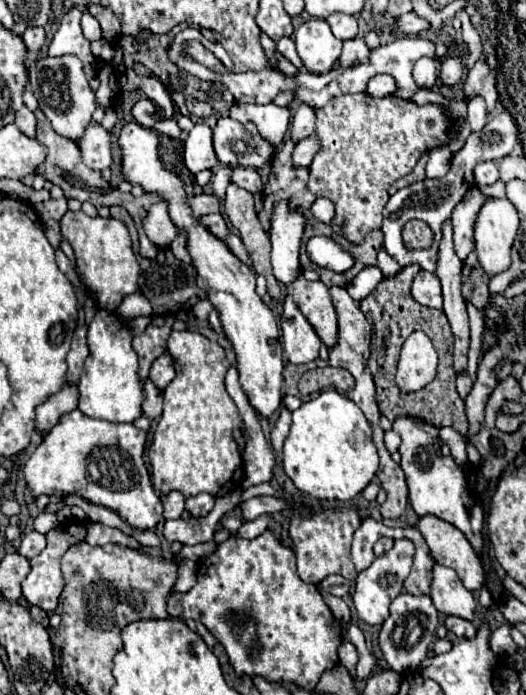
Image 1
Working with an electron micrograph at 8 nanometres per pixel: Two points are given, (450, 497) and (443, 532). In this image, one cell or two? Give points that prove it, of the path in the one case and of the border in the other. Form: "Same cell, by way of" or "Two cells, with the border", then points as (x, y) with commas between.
Two cells, with the border (419, 517), (433, 514), (439, 517), (439, 519), (451, 523), (451, 525), (454, 525), (465, 534), (474, 550), (479, 553)

